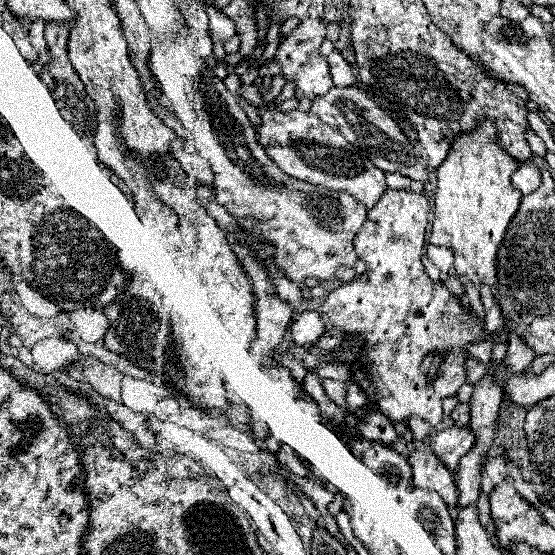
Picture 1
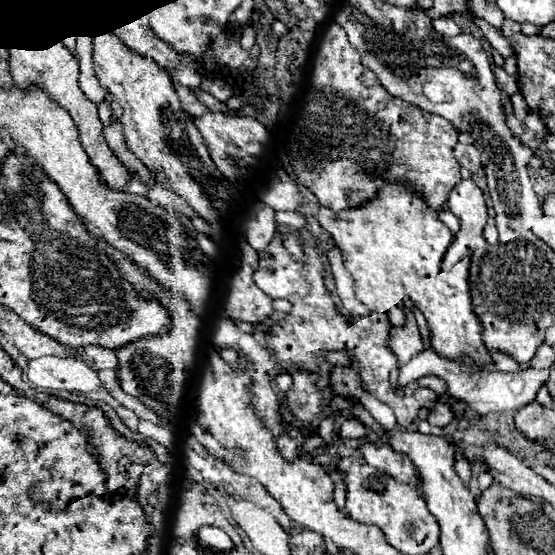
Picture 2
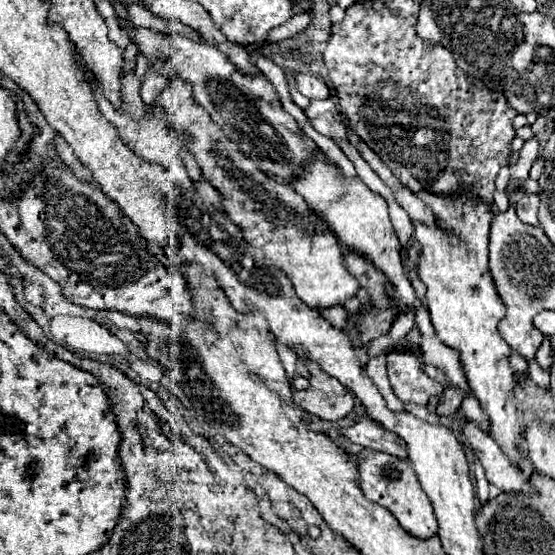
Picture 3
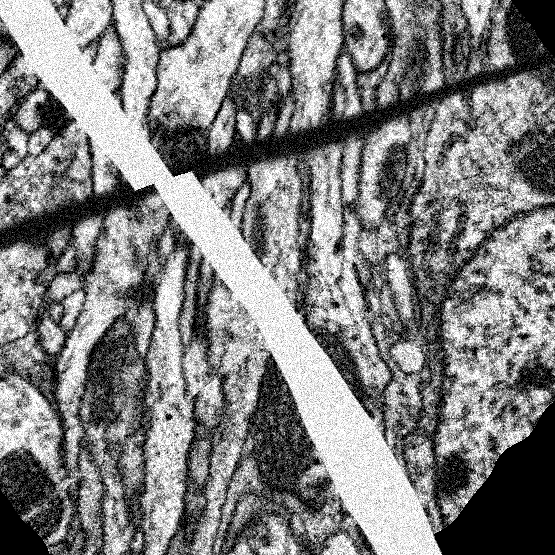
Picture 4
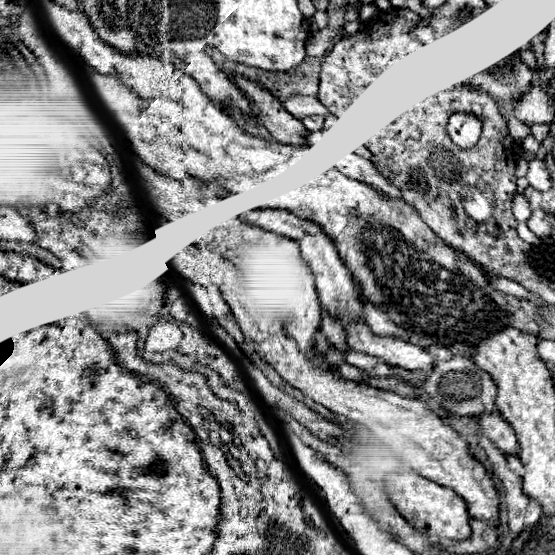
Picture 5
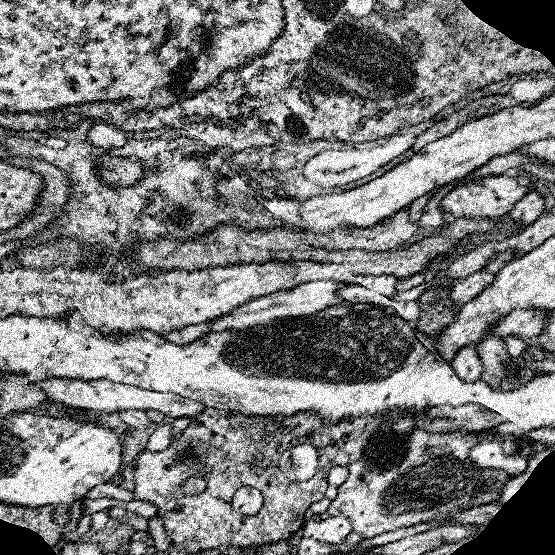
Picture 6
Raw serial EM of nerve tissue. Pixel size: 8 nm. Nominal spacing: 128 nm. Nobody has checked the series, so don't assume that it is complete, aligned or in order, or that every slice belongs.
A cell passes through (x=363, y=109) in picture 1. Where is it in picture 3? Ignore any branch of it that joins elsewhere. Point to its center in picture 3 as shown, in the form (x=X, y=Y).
(x=325, y=116)

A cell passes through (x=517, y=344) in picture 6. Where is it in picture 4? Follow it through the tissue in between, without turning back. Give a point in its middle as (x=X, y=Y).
(x=182, y=14)

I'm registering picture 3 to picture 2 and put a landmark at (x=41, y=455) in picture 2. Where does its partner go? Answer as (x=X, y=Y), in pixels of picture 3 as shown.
(x=58, y=410)

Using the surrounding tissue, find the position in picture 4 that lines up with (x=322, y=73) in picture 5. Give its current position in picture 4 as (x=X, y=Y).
(x=6, y=340)

